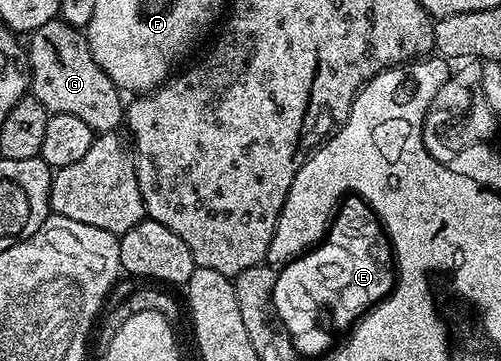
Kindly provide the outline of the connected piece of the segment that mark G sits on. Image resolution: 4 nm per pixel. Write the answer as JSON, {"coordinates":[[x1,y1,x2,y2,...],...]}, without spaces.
{"coordinates":[[59,17,47,21,47,25,39,25,27,39,27,66,29,68,29,86,32,95,54,115,71,113,71,117,79,117,95,133,115,131,122,126,126,104,121,103,122,92,103,73,103,69,95,61,89,48,89,40,84,30,64,23]]}

